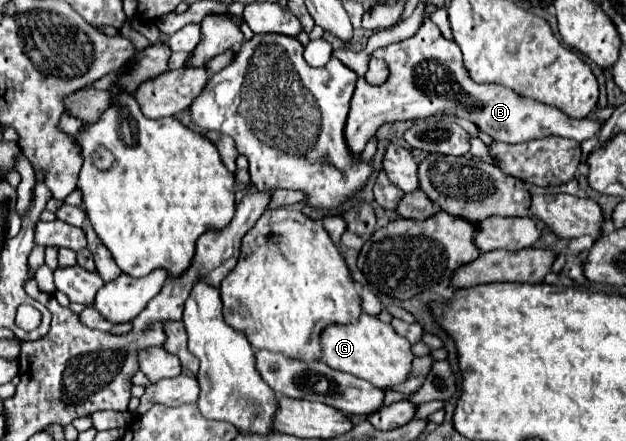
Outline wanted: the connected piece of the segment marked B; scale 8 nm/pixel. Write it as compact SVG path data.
M423 21L421 29L413 37L381 47L371 54L371 58L383 59L385 63L389 63L391 75L379 87L369 87L363 79L357 81L351 99L351 111L343 131L345 143L351 153L361 153L367 141L383 123L423 119L431 115L467 117L481 131L505 143L523 143L549 135L559 135L581 143L601 129L597 121L571 119L559 109L537 103L511 89L475 83L463 65L459 45L445 39L433 21Z

